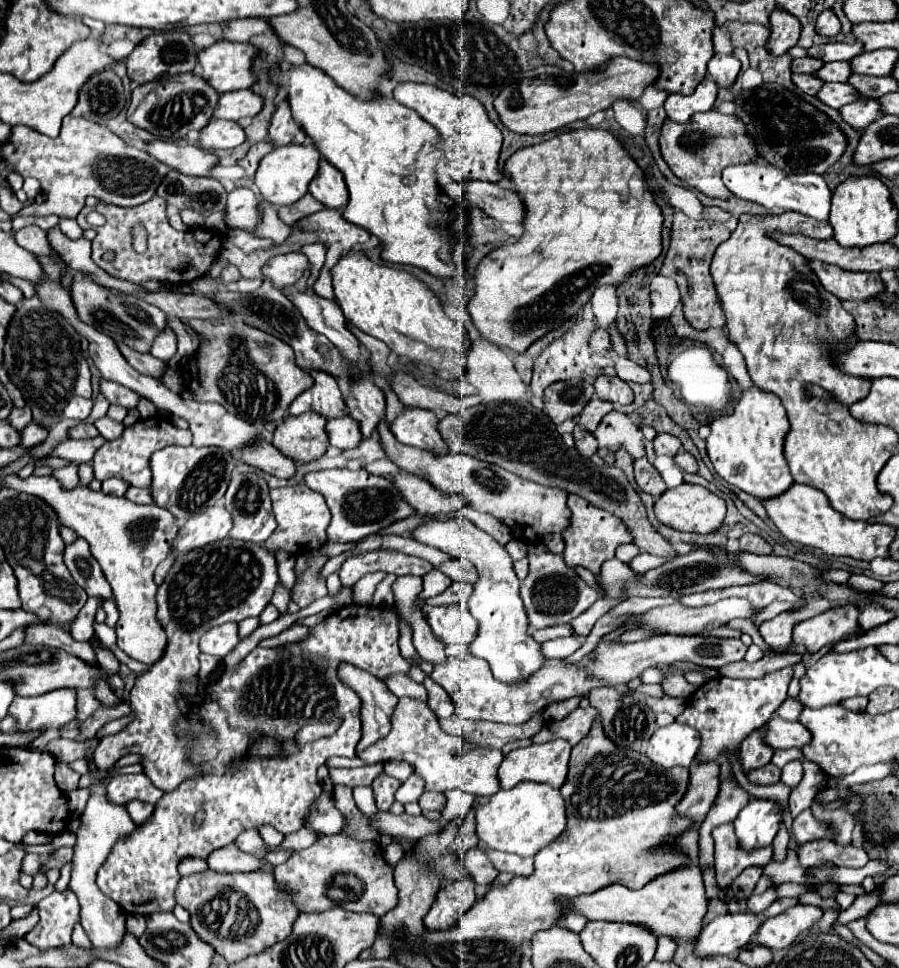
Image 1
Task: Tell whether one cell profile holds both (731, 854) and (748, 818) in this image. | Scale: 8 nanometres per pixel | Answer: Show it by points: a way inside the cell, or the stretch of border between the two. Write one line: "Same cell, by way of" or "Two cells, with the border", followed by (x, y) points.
Two cells, with the border (734, 822), (736, 840), (738, 840), (738, 846), (744, 849), (744, 852), (754, 852), (755, 849), (767, 847), (767, 845), (772, 846)

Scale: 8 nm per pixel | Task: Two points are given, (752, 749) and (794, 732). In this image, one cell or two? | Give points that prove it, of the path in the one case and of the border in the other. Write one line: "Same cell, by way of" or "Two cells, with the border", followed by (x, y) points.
Two cells, with the border (766, 724), (766, 726), (768, 726), (768, 731), (764, 736), (764, 740), (774, 750)

